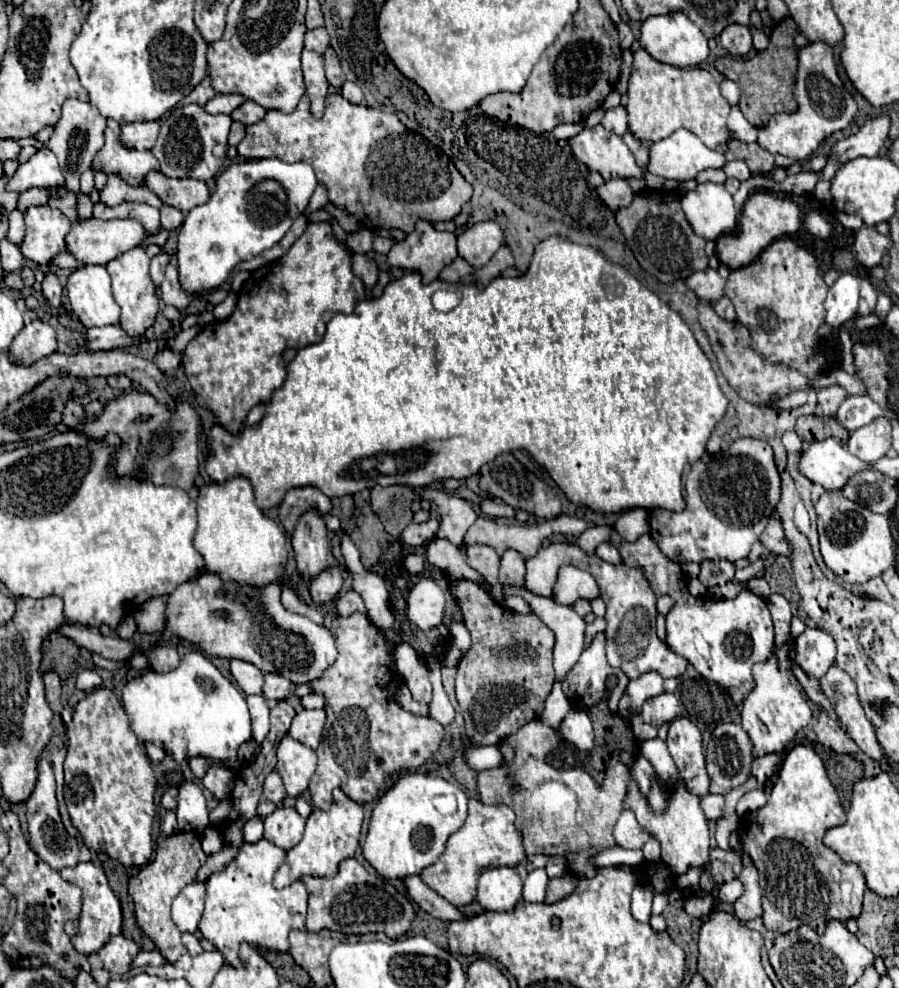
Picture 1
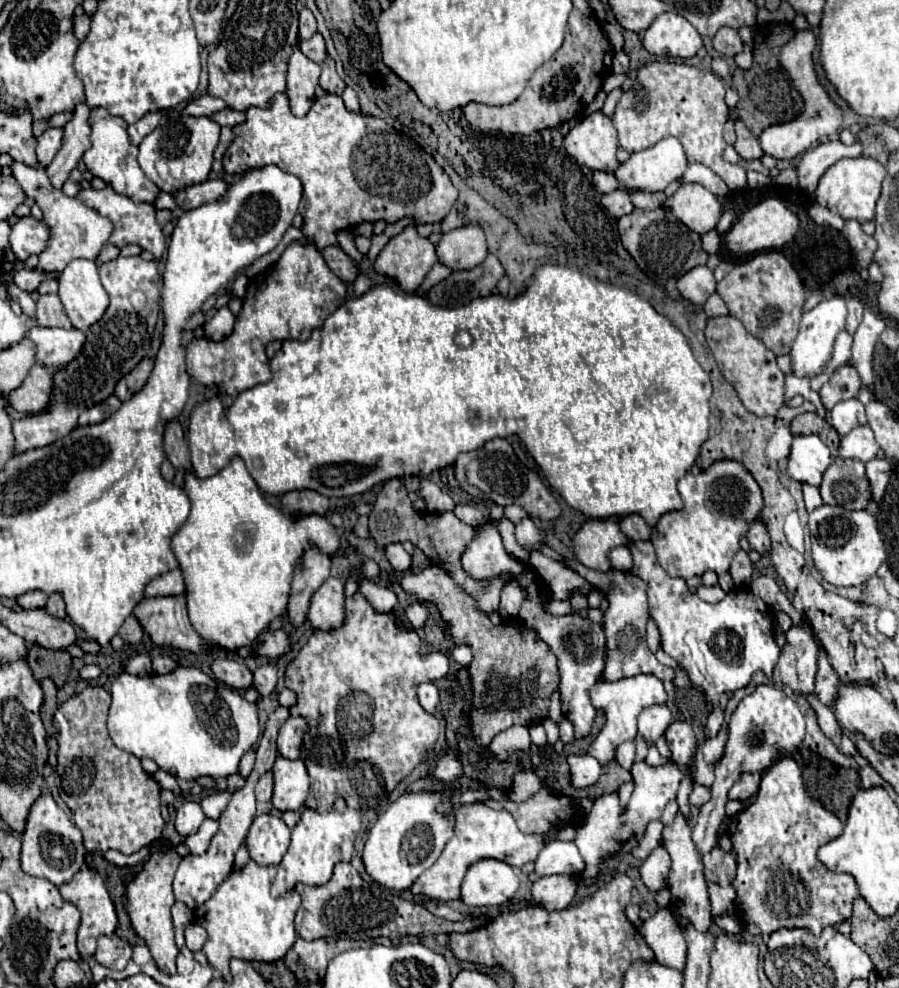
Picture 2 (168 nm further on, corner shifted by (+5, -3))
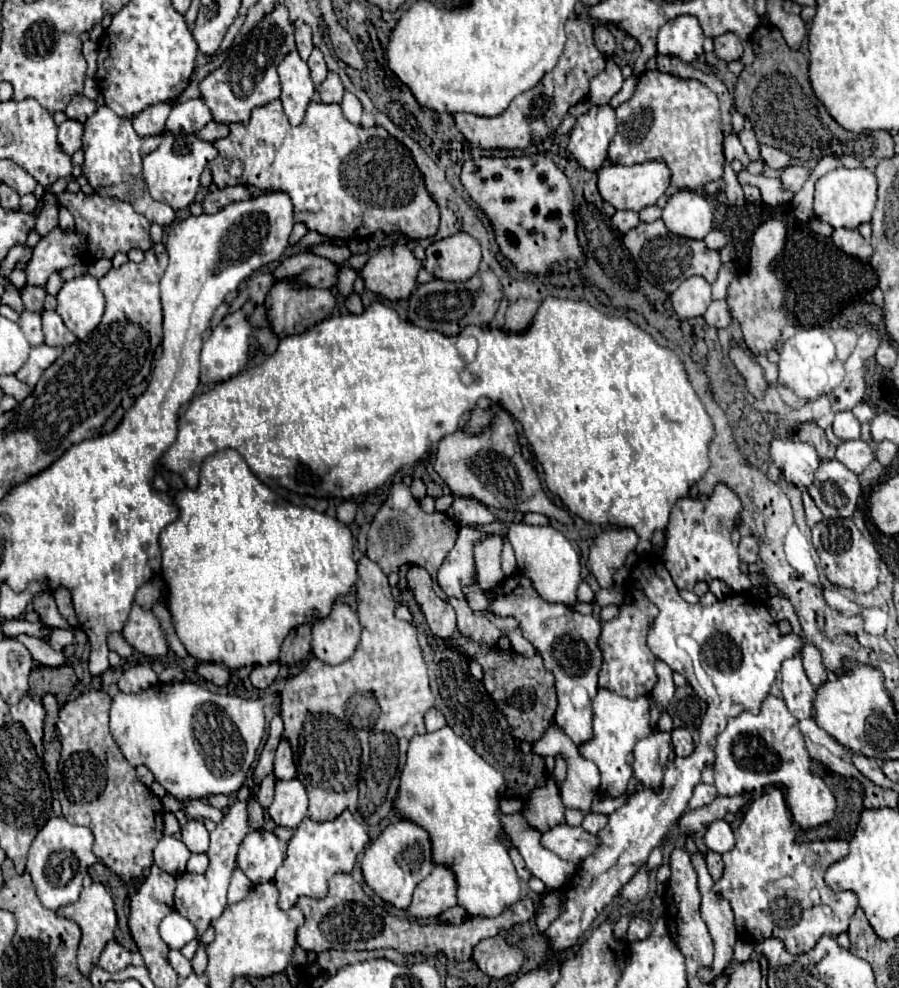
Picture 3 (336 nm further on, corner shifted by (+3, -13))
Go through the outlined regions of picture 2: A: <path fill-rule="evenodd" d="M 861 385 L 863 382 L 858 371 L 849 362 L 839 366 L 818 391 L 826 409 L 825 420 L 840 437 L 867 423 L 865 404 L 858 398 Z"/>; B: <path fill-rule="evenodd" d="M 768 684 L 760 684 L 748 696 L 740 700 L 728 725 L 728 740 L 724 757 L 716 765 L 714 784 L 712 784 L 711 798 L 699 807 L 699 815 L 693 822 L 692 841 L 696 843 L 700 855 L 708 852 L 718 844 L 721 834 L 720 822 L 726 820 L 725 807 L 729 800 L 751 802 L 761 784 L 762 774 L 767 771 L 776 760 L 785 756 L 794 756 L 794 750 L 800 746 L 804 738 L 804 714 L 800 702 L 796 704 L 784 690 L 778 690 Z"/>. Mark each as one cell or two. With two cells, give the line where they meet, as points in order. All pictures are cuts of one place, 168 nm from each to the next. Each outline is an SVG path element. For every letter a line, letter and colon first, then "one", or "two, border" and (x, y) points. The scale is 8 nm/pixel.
A: two, border (857, 397), (849, 397), (840, 401), (831, 410), (830, 421)
B: two, border (761, 774), (758, 771), (744, 771), (731, 785), (727, 794), (729, 799)

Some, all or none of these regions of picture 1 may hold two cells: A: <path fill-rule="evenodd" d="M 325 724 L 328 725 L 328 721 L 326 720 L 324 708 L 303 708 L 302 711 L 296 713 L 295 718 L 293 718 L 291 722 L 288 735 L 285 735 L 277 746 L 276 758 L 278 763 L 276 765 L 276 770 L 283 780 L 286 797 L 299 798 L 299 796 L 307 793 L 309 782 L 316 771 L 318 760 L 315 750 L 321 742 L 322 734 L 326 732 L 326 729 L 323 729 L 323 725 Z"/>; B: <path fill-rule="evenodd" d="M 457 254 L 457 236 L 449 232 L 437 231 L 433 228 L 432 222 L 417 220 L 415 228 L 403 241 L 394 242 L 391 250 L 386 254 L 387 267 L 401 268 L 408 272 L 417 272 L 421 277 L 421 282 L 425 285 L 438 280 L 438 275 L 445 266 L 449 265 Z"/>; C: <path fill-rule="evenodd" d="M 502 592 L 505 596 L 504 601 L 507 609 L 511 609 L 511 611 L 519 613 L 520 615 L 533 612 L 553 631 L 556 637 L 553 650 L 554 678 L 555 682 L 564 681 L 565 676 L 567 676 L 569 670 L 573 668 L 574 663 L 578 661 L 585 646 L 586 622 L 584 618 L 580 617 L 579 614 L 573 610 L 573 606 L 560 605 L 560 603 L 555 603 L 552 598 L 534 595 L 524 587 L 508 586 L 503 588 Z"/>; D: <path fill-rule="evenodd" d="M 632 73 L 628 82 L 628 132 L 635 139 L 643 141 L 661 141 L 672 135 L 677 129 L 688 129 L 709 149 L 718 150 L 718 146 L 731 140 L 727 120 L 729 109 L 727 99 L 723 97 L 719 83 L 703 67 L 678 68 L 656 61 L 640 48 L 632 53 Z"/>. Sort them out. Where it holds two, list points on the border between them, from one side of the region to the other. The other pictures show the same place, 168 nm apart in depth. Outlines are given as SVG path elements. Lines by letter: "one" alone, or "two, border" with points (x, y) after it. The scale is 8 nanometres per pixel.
A: two, border (288, 733), (291, 737), (314, 750)
B: one
C: two, border (505, 597), (511, 594), (519, 594), (529, 604), (532, 611)
D: one

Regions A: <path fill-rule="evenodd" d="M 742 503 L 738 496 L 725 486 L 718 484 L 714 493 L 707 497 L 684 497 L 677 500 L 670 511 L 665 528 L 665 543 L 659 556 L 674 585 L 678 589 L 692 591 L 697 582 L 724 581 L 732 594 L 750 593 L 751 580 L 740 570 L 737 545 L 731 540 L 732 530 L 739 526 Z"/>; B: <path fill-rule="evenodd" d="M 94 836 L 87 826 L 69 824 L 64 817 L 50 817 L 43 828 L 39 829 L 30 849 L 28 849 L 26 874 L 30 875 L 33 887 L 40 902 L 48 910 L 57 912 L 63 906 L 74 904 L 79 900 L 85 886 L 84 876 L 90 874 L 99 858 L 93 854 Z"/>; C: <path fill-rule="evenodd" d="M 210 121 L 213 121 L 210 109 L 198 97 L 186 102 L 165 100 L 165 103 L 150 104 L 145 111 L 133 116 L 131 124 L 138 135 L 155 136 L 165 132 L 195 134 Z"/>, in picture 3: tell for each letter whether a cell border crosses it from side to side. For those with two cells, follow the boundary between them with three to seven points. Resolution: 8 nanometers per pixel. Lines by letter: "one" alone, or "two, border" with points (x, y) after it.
A: one
B: one
C: two, border (175, 101), (164, 122), (165, 131)

